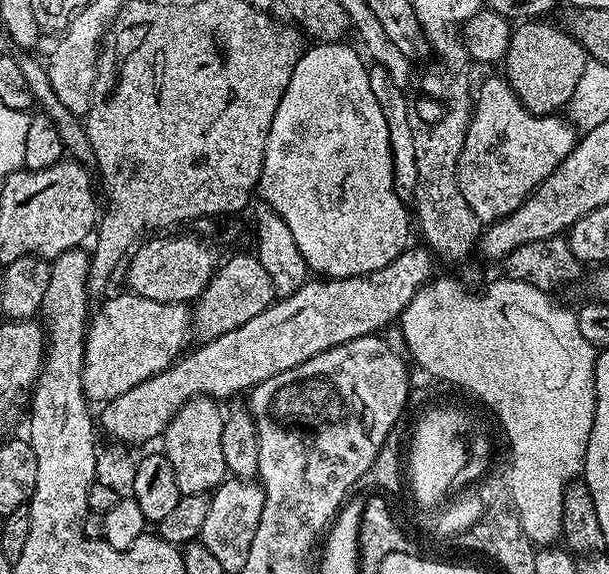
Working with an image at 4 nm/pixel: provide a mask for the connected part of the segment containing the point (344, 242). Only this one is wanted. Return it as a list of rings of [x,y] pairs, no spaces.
[[[343,41],[329,44],[328,49],[307,50],[298,59],[296,69],[288,81],[288,89],[284,93],[284,97],[280,97],[276,117],[272,117],[272,129],[266,138],[262,172],[258,178],[256,188],[257,194],[259,196],[262,194],[260,196],[261,202],[270,206],[284,221],[284,225],[288,225],[288,230],[292,232],[292,238],[296,241],[296,249],[300,249],[307,268],[315,276],[328,279],[351,279],[357,275],[370,275],[373,271],[384,269],[384,265],[396,261],[398,254],[406,250],[411,242],[410,227],[412,231],[411,212],[394,188],[394,170],[392,169],[392,157],[390,156],[388,125],[384,122],[384,113],[380,110],[376,96],[372,93],[367,64],[362,64],[363,56],[361,54],[358,56],[348,44],[349,42]]]

